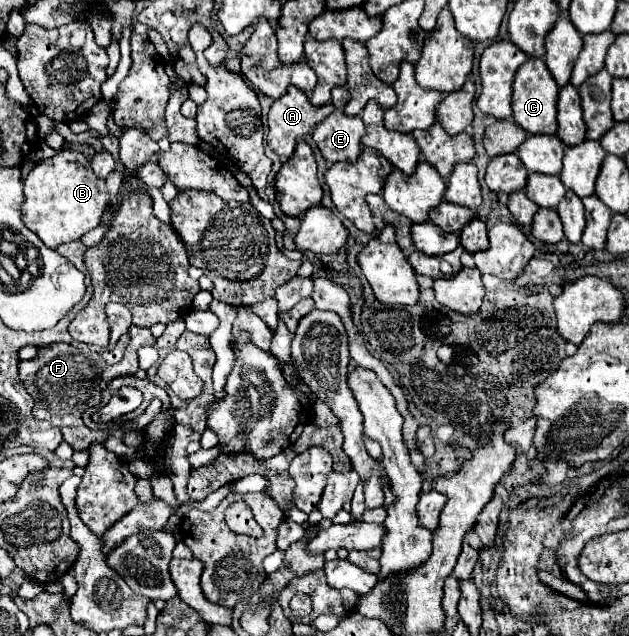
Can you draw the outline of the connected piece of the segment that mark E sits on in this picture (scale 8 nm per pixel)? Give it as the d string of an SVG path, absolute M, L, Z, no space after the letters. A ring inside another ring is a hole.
M347 86L333 88L331 96L335 110L313 130L313 140L327 162L355 162L361 154L361 136L365 134L363 120L343 114L349 102Z

